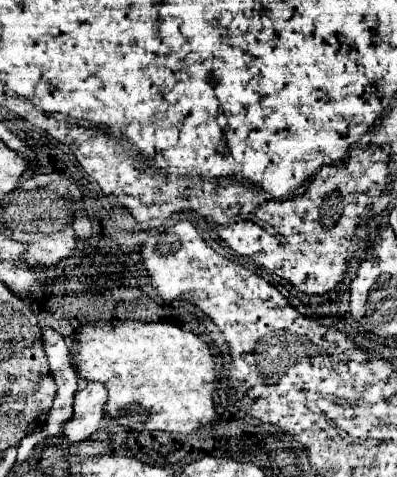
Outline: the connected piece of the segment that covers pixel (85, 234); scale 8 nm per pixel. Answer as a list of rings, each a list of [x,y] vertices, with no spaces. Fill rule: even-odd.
[[[80,207],[76,209],[74,231],[76,231],[76,235],[78,235],[82,241],[86,241],[86,239],[92,235],[92,223],[90,223],[90,219],[88,219],[86,211],[84,211],[84,209],[80,209]]]

